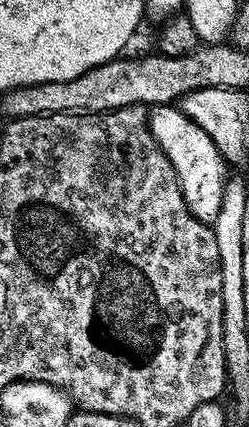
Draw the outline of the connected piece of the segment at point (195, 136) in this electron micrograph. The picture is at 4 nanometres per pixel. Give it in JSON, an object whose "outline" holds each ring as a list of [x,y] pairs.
{"outline":[[[176,106],[157,107],[151,113],[150,127],[161,150],[170,158],[180,183],[184,185],[184,195],[194,202],[195,211],[200,214],[215,213],[230,177],[229,165],[215,142]]]}

